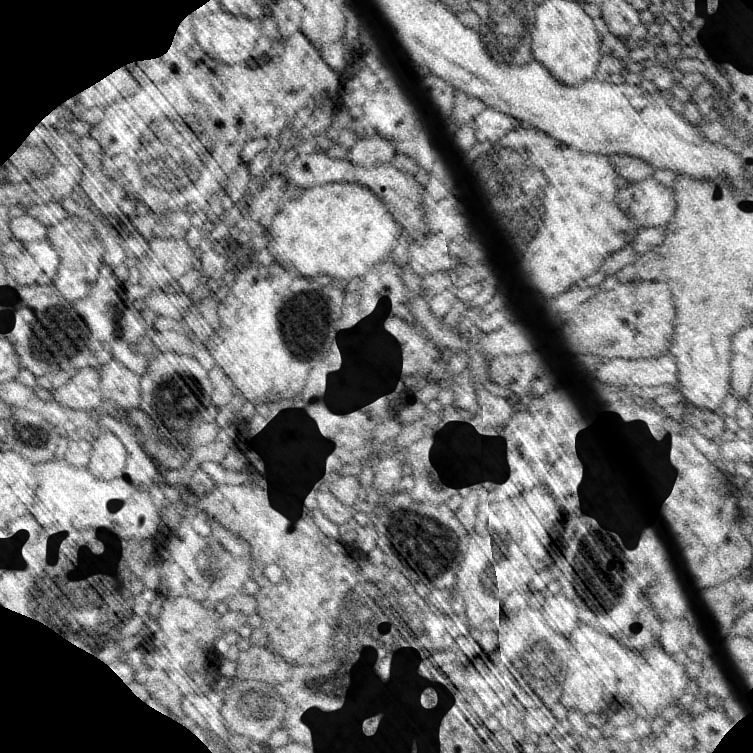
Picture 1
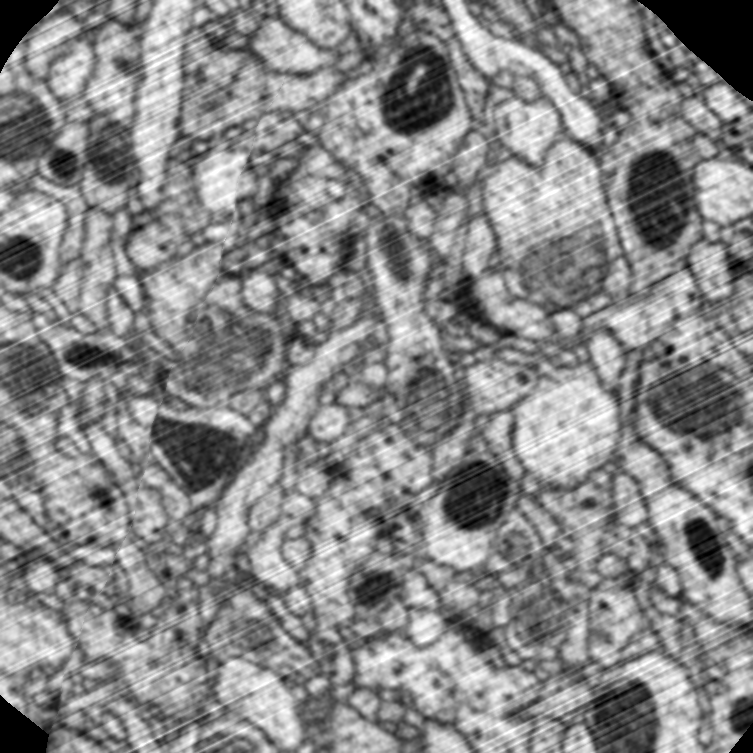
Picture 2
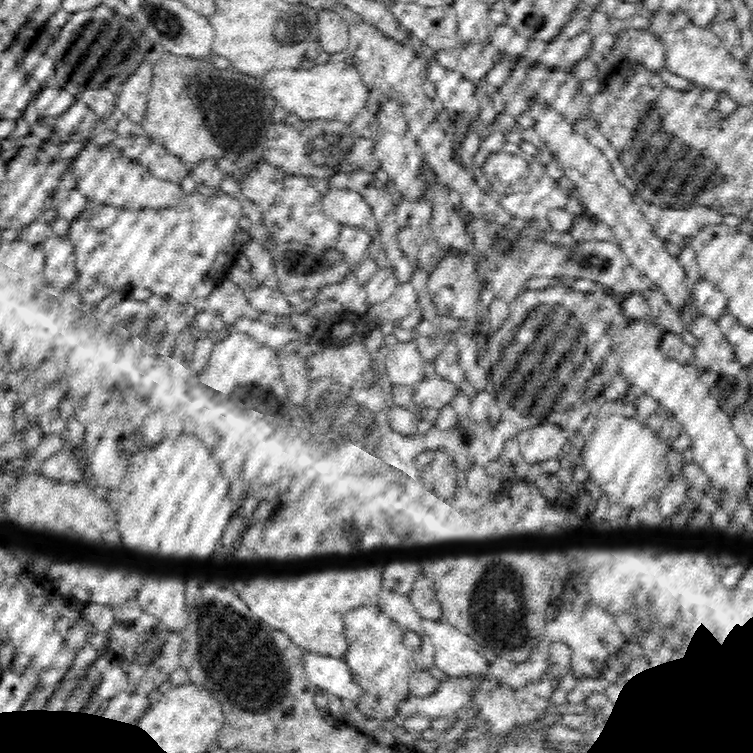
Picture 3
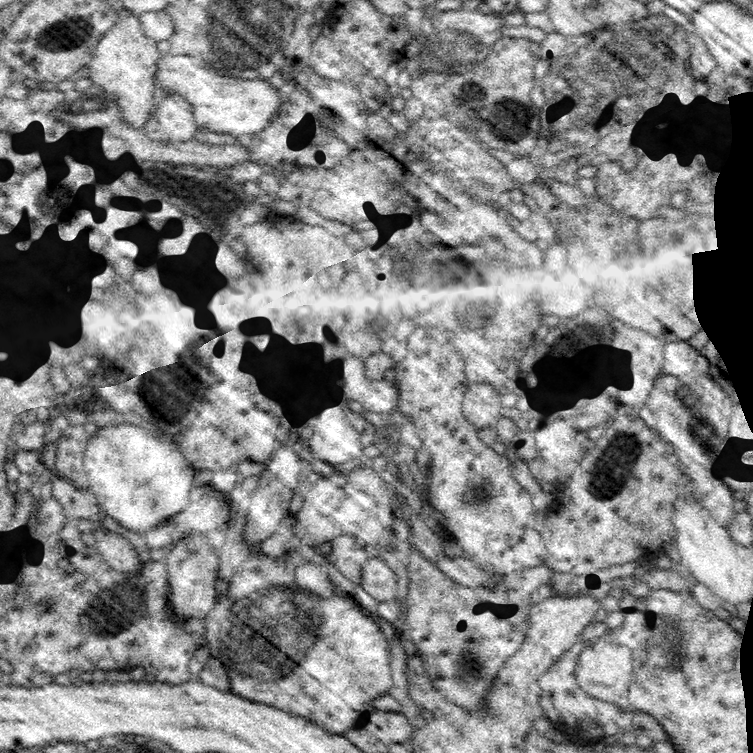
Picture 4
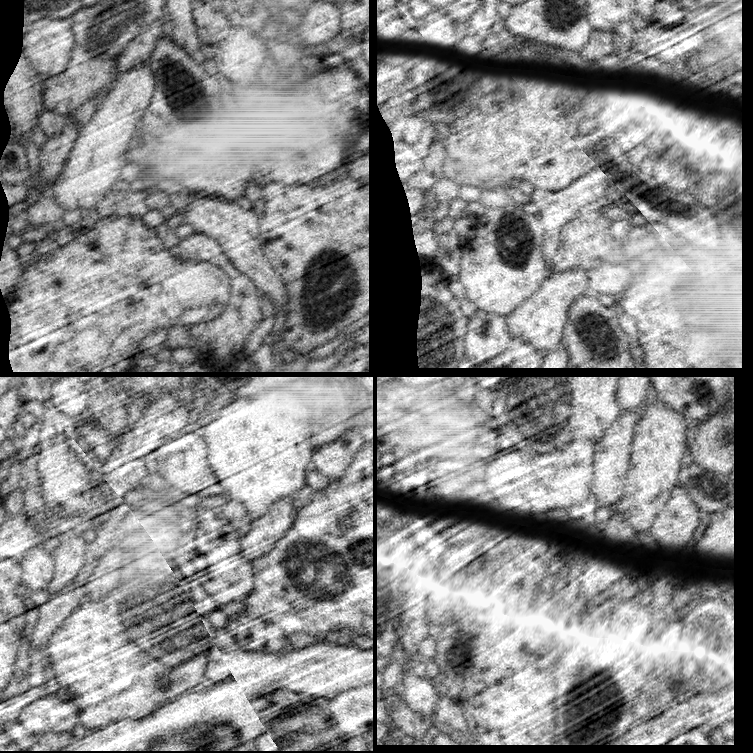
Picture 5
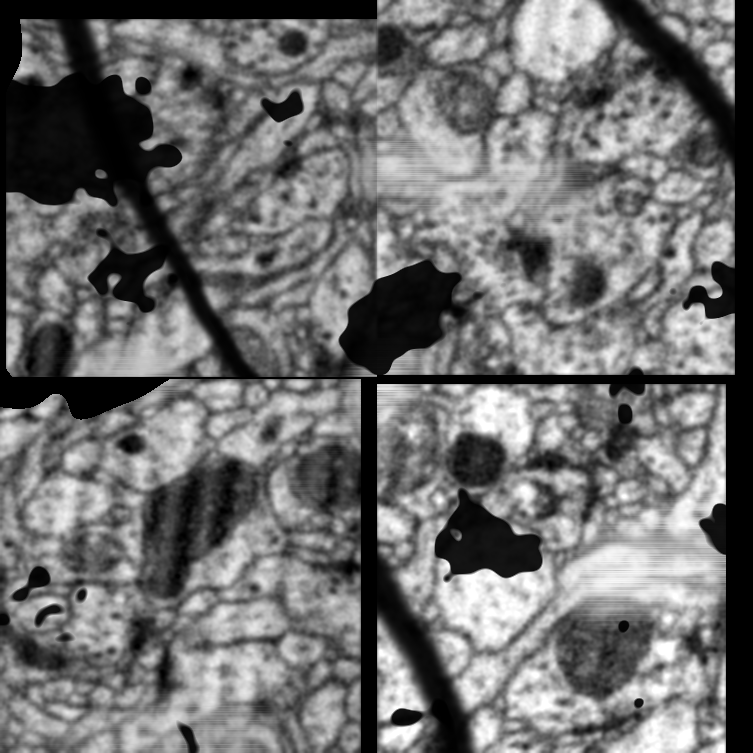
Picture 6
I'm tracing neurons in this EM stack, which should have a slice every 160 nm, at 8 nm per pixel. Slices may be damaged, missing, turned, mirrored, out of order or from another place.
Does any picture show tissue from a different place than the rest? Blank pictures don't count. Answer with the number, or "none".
none

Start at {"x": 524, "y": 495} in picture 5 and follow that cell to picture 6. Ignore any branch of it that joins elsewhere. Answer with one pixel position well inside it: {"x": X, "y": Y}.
{"x": 63, "y": 503}

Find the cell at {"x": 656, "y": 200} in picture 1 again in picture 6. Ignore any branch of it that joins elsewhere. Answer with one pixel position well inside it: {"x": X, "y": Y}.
{"x": 704, "y": 332}

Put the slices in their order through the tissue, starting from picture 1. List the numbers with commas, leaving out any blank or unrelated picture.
1, 4, 5, 2, 3, 6

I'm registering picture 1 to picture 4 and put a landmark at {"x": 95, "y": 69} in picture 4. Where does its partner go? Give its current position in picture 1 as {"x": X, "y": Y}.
{"x": 0, "y": 455}

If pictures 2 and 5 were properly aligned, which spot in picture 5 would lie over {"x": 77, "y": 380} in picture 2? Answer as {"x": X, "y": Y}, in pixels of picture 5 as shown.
{"x": 612, "y": 132}

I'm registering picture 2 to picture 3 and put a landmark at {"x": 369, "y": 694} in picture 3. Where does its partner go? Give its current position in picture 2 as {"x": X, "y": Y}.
{"x": 573, "y": 104}

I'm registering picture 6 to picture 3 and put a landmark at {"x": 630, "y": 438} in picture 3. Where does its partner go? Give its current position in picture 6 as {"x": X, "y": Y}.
{"x": 552, "y": 6}

